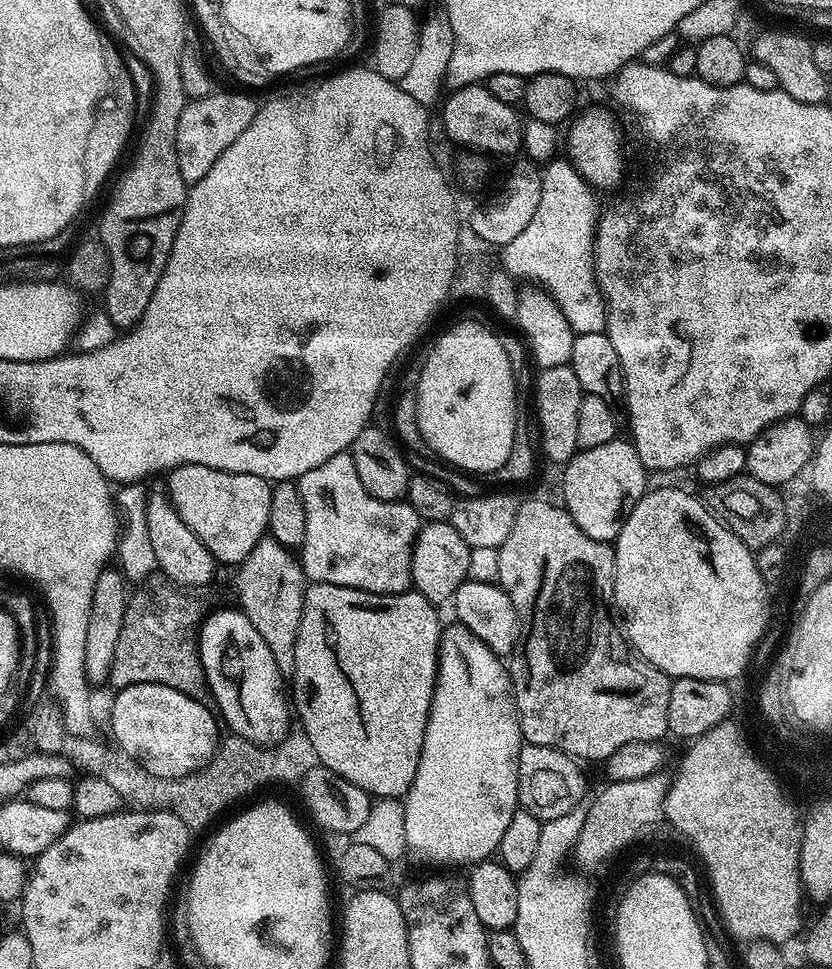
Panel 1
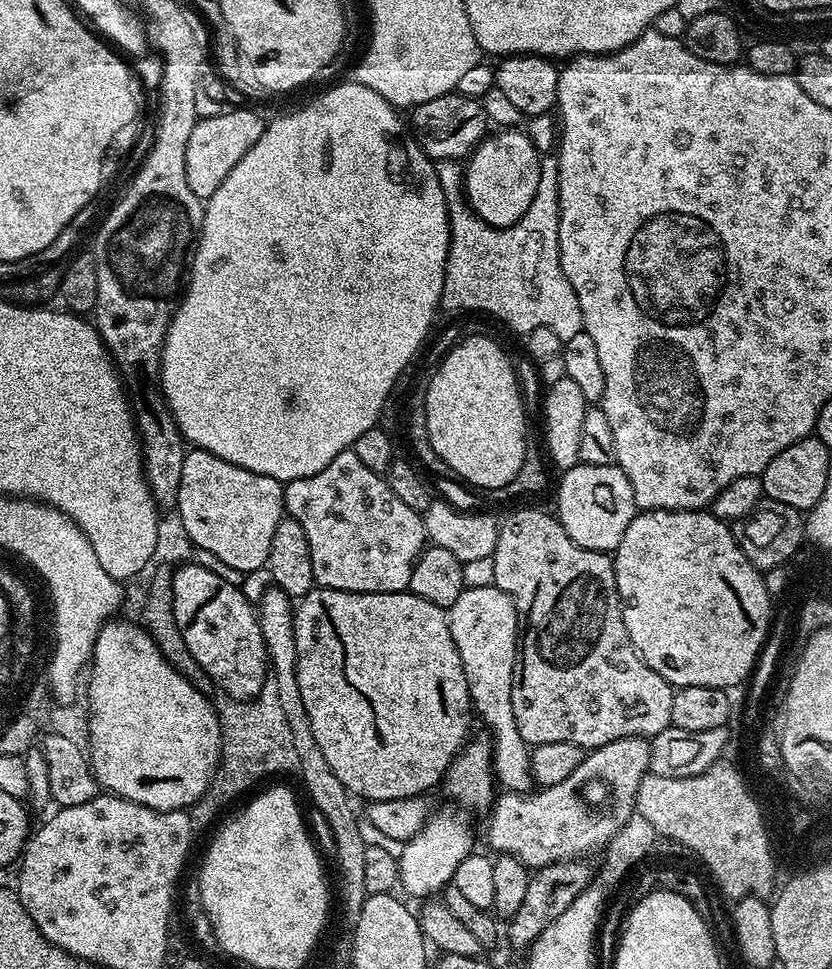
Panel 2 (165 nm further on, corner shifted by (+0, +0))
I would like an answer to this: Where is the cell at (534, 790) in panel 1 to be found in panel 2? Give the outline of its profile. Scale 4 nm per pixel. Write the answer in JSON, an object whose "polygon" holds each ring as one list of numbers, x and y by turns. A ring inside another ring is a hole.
{"polygon":[[478,586,465,588,452,607,447,609,447,614,450,634,462,658,471,707,492,731,492,767,499,787,509,793,531,793,534,781,530,745,522,738,522,734,518,734,511,703,500,704,500,692,511,693,514,669,518,663,516,604,501,588]]}

